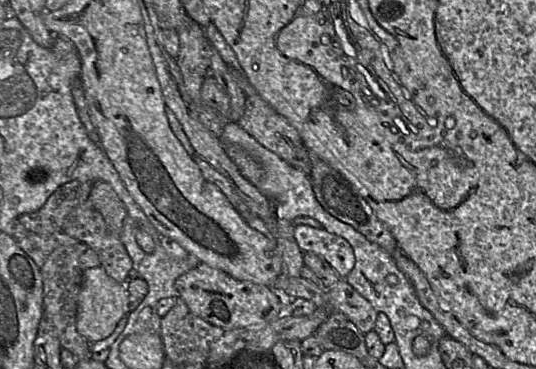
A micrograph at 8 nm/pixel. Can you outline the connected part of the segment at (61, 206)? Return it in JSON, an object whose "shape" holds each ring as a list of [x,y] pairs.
{"shape":[[[73,180],[57,188],[35,212],[22,214],[18,221],[31,233],[50,235],[63,229],[66,218],[90,195],[92,183]]]}

